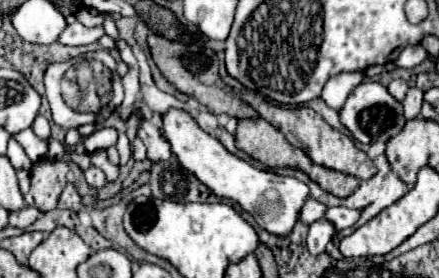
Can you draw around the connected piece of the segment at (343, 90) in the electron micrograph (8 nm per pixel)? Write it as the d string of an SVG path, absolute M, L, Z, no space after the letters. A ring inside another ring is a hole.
M355 71L355 73L339 73L335 77L331 77L327 81L327 85L323 87L321 99L335 111L339 111L345 105L345 99L349 97L349 93L363 81L363 73Z

